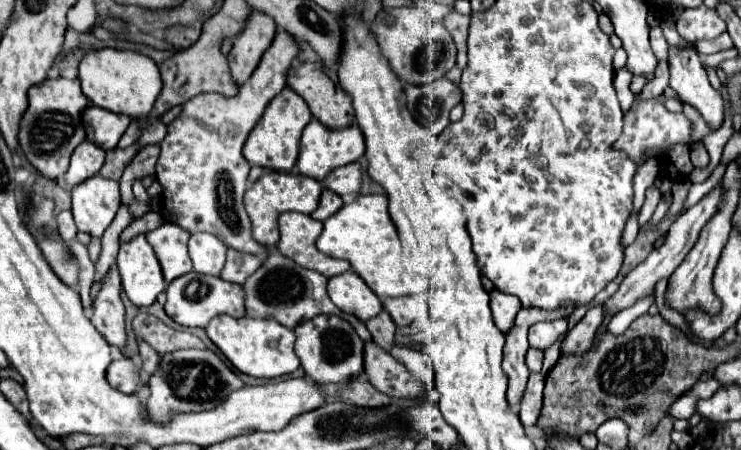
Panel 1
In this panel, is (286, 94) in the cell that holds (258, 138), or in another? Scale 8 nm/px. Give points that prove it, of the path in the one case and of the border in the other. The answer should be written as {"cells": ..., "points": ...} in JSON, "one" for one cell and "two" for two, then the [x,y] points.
{"cells":"one","points":[[276,138],[293,101]]}

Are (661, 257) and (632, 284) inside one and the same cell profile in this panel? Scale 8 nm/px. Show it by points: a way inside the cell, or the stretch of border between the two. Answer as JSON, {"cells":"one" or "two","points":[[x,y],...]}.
{"cells":"one","points":[[645,271]]}

